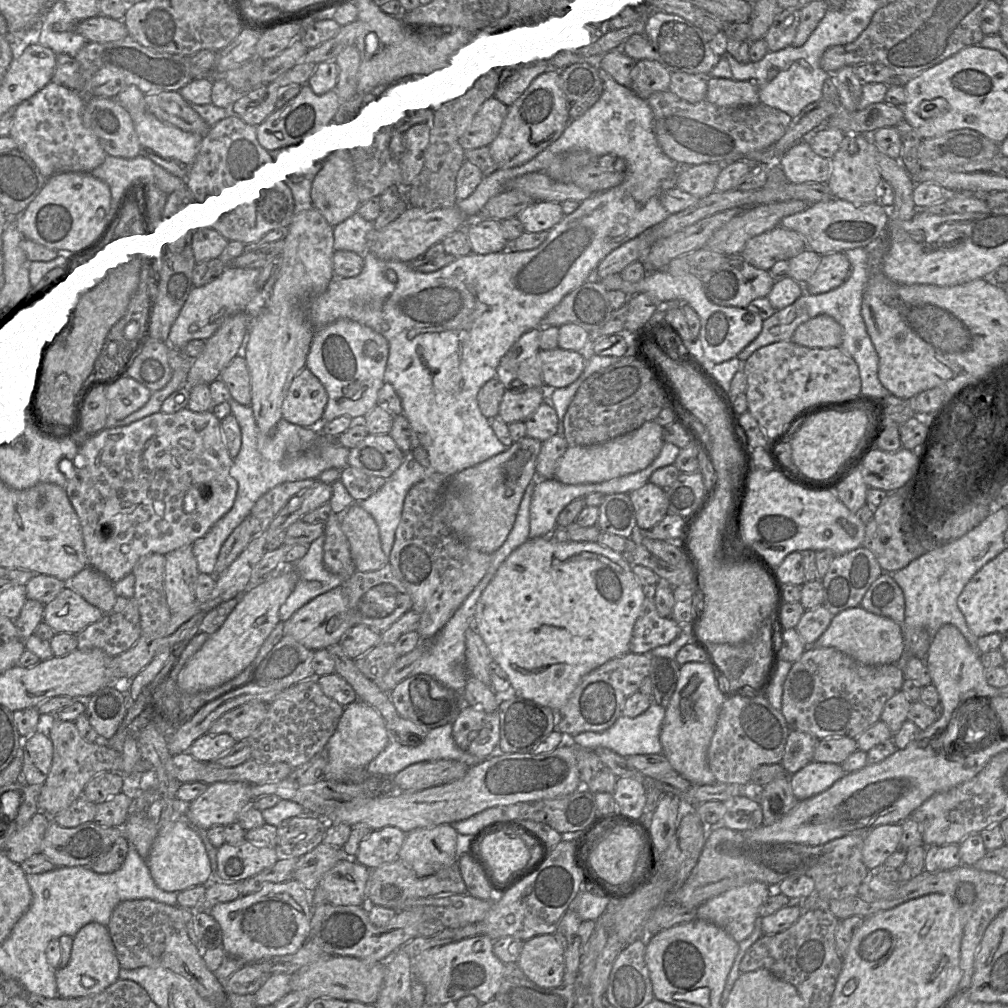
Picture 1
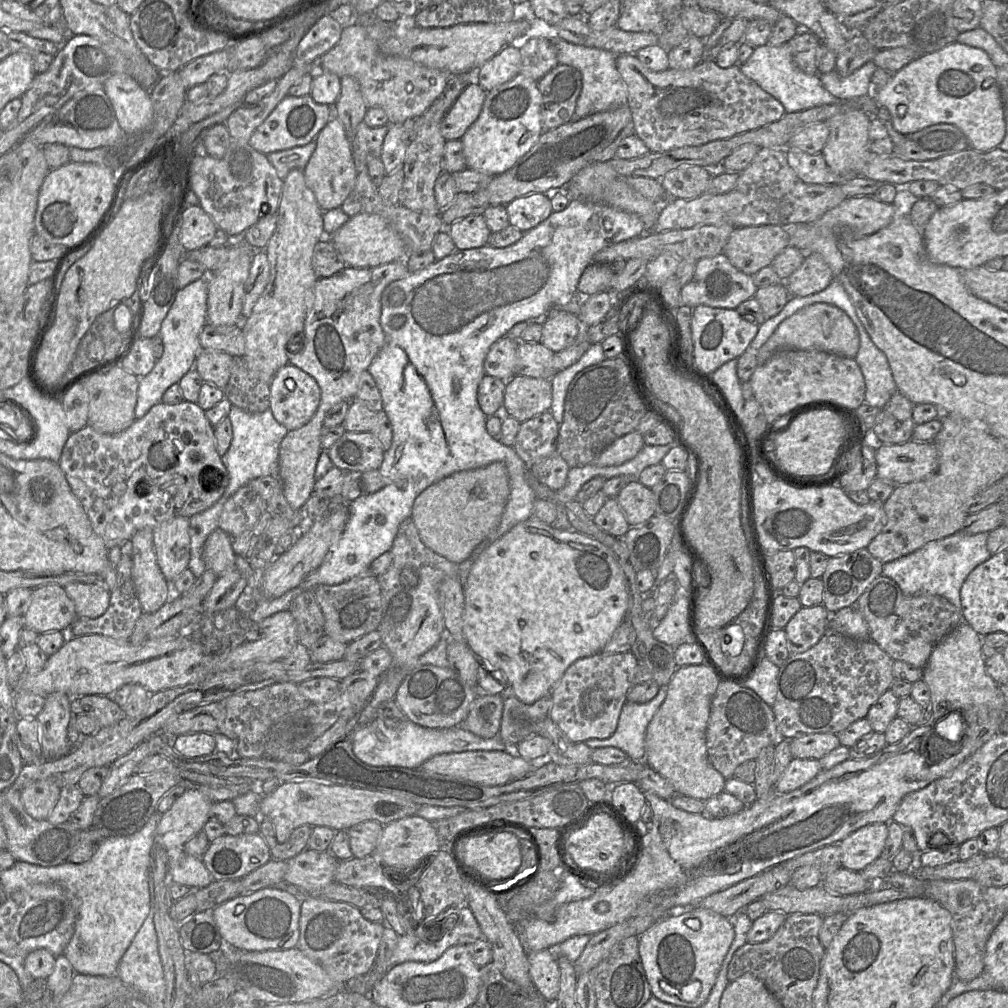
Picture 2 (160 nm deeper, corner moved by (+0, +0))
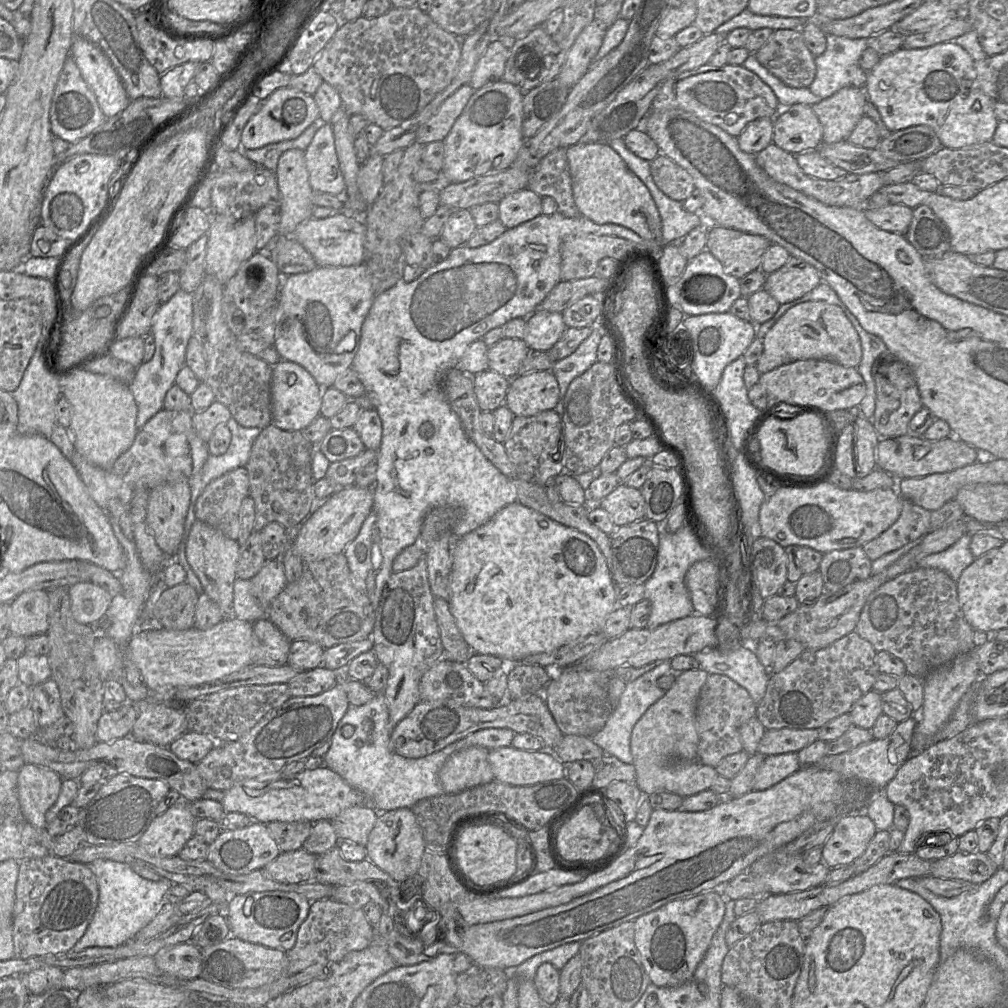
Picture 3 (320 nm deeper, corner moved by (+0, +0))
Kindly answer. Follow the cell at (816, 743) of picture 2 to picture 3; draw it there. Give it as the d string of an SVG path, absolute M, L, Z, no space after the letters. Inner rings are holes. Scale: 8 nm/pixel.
M769 729L766 730L757 749L765 756L797 753L818 740L817 729Z

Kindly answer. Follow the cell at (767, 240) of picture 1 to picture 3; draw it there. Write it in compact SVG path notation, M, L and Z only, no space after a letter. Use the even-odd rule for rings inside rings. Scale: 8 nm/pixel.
M715 225L709 227L706 249L720 261L728 274L740 279L760 268L770 244L763 236Z

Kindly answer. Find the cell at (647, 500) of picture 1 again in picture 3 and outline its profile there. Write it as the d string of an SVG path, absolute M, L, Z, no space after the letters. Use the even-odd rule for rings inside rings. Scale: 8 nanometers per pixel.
M619 484L598 506L605 510L615 527L633 524L645 516L645 502L639 489Z

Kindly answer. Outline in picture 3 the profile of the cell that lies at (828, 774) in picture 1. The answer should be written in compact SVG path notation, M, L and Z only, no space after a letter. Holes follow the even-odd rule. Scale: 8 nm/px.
M796 753L766 756L753 782L753 791L764 791L800 770Z

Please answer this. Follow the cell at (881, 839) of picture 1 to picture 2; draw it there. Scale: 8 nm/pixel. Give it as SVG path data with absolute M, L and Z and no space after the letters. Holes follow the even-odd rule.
M882 822L865 825L851 833L839 843L843 868L863 870L881 856L887 836L888 825Z

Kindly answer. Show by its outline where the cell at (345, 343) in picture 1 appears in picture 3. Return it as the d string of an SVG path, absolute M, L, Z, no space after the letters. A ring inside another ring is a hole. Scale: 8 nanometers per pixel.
M365 264L318 266L310 272L283 276L274 347L282 359L296 362L308 370L322 389L331 387L340 374L351 368L360 346L362 325L375 298L370 273Z

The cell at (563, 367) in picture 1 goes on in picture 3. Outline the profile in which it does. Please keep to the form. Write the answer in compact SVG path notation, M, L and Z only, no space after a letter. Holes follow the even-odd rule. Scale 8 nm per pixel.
M505 337L488 349L489 370L512 379L519 374L519 368L529 351L523 339Z

